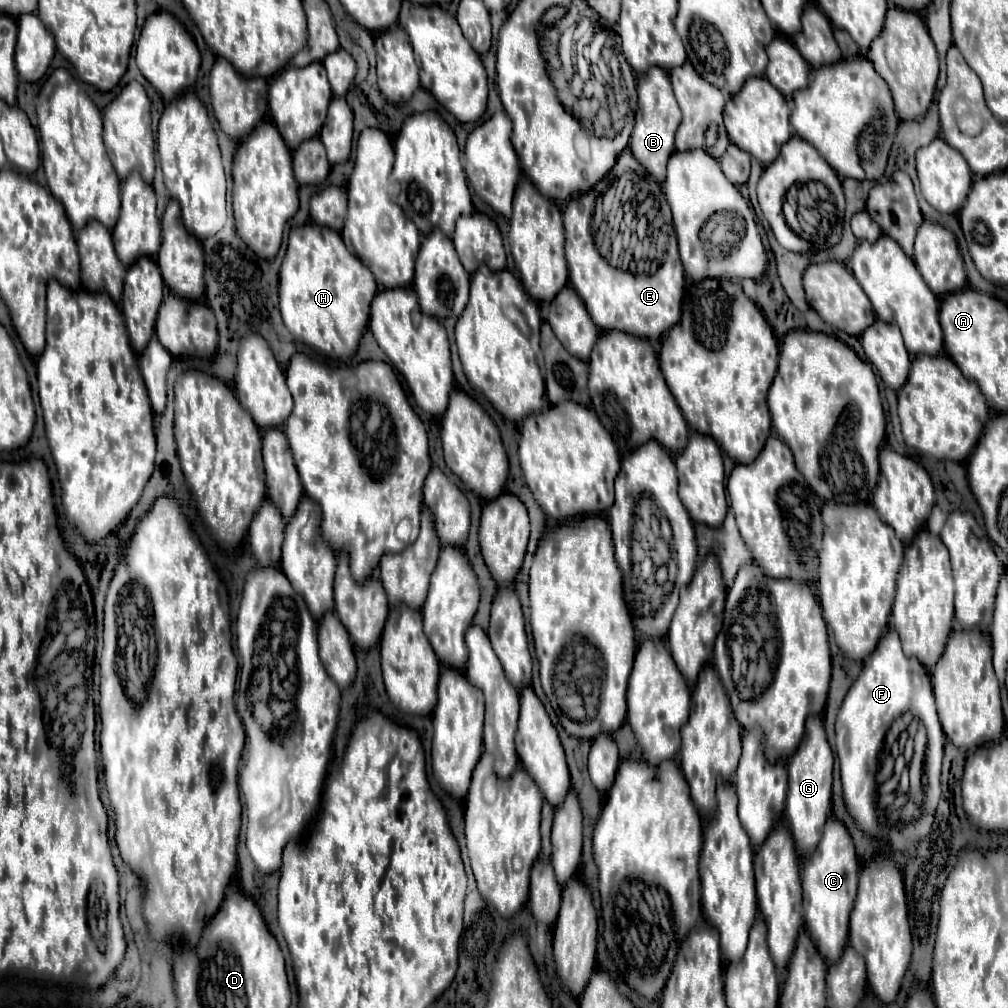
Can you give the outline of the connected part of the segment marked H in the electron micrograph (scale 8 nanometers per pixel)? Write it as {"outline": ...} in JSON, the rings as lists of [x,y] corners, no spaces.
{"outline":[[[318,224],[298,226],[290,232],[288,250],[280,268],[280,314],[284,326],[296,340],[318,352],[324,352],[334,360],[348,360],[356,354],[362,332],[368,326],[370,302],[374,294],[374,276],[370,270],[366,270],[366,266],[362,266],[362,262],[358,262],[358,258],[354,258],[354,254],[342,242],[340,234],[334,234],[334,230],[326,230],[326,226]]]}

